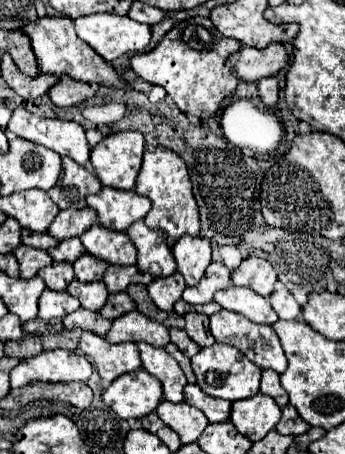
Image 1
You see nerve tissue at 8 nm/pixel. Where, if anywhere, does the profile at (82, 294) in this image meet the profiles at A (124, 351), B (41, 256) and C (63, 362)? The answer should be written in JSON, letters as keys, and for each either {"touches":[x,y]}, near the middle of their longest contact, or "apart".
{"A":"apart","B":"apart","C":"apart"}

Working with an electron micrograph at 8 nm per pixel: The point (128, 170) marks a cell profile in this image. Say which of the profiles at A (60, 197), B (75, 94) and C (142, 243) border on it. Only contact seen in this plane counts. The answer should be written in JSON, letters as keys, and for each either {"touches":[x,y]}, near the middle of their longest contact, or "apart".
{"A":{"touches":[99,180]},"B":"apart","C":"apart"}

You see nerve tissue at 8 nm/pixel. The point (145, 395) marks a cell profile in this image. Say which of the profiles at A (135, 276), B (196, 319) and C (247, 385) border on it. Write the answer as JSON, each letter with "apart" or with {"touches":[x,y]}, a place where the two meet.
{"A":"apart","B":"apart","C":"apart"}

